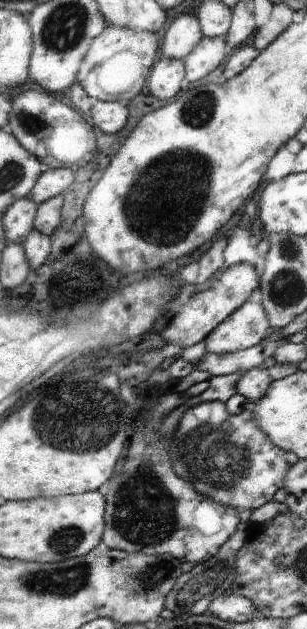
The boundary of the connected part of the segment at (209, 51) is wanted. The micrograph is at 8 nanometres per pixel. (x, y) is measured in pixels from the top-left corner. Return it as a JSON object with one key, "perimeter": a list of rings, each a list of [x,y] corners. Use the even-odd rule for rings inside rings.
{"perimeter":[[[220,36],[220,38],[206,38],[190,52],[190,56],[184,60],[186,62],[186,70],[188,70],[188,82],[196,82],[206,78],[210,72],[214,72],[222,60],[226,58],[226,54],[230,52],[230,44],[228,44],[228,36]]]}

